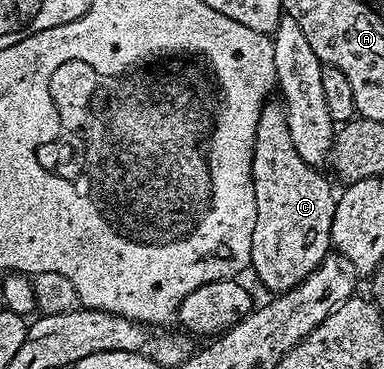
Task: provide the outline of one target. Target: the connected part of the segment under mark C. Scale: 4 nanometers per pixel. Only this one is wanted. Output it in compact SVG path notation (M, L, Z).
M265 103L260 112L252 159L252 185L258 214L254 222L250 268L256 271L257 278L269 288L269 293L279 294L301 284L330 255L332 223L338 196L335 191L332 193L332 184L320 173L319 167L302 162L298 150L294 150L294 142L290 142L290 126L286 122L283 103L272 103Z

